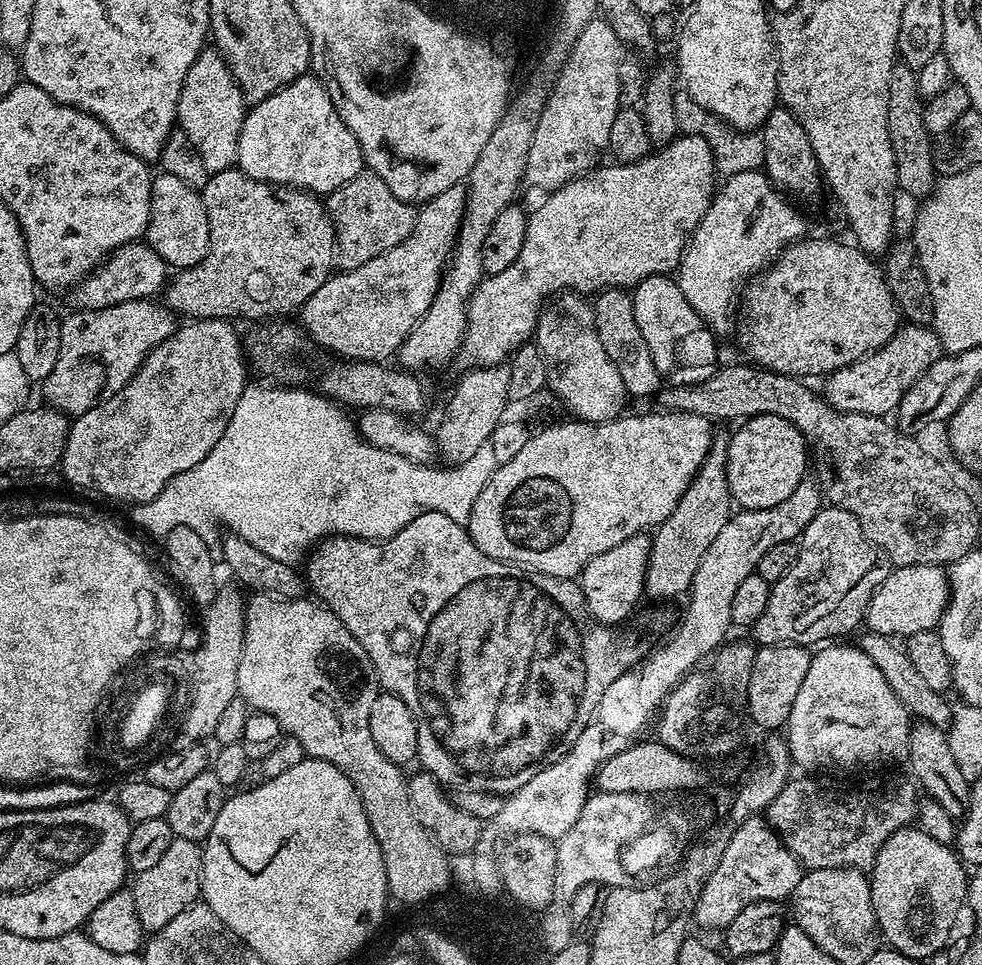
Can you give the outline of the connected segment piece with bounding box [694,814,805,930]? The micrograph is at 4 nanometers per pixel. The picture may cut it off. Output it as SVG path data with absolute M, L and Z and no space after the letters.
M753 814L741 824L735 825L733 832L736 833L732 837L727 837L718 866L709 874L696 898L695 927L697 924L700 928L723 930L730 922L734 922L738 910L754 902L787 901L805 874L800 861L772 830L767 819Z

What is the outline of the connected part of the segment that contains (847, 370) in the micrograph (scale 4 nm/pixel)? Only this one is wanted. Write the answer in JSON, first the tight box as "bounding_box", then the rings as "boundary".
{"bounding_box":[824,324,943,417],"boundary":[[[919,324],[901,325],[881,347],[830,374],[825,381],[824,398],[840,412],[885,417],[889,415],[888,412],[893,413],[897,409],[904,392],[932,367],[943,352],[935,329]]]}

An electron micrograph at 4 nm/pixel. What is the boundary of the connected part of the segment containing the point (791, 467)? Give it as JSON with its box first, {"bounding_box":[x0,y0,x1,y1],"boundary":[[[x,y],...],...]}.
{"bounding_box":[728,416,809,509],"boundary":[[[758,416],[747,417],[744,424],[736,433],[731,433],[728,441],[728,490],[733,501],[740,503],[741,509],[745,508],[769,508],[778,506],[794,494],[794,490],[805,479],[804,467],[809,467],[809,450],[804,443],[804,435],[793,424],[782,416]]]}

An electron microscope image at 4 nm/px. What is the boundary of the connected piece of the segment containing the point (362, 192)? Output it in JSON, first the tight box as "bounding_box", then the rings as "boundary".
{"bounding_box":[326,172,416,271],"boundary":[[[373,172],[360,173],[329,193],[326,207],[336,225],[337,251],[334,260],[341,271],[357,269],[370,258],[400,245],[416,225],[415,207],[393,194],[385,180]]]}

